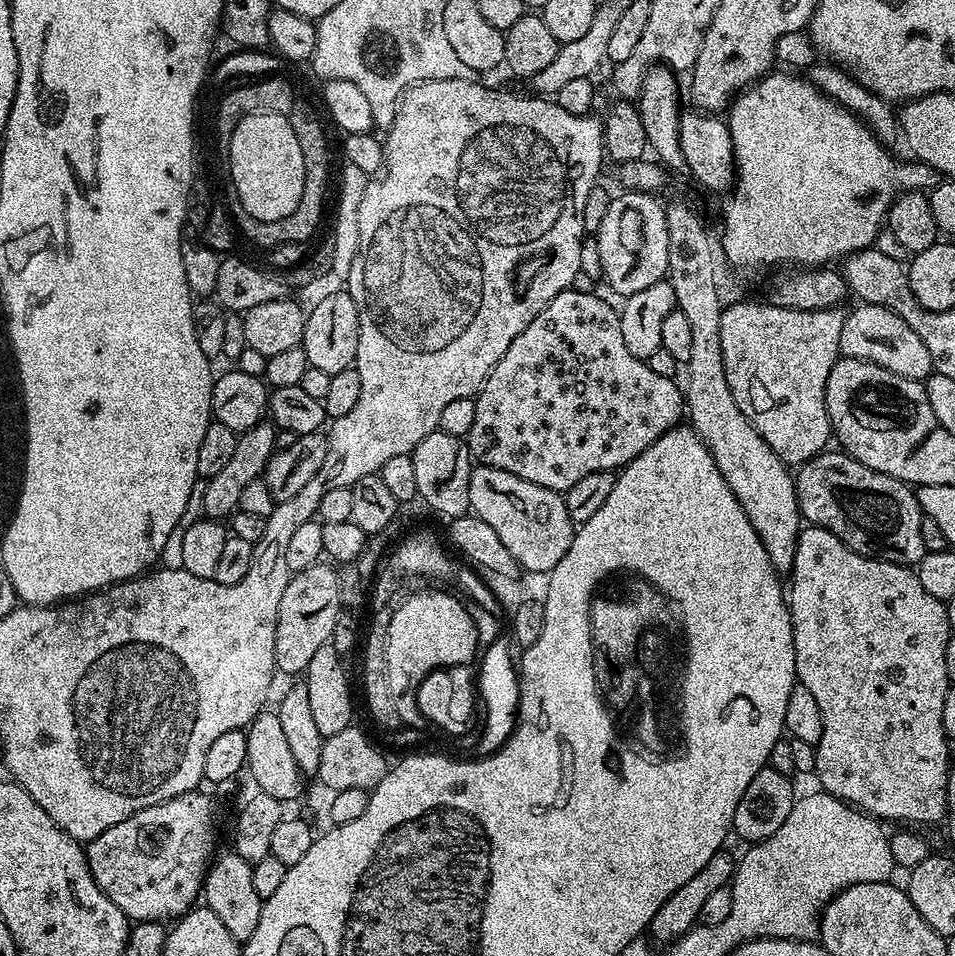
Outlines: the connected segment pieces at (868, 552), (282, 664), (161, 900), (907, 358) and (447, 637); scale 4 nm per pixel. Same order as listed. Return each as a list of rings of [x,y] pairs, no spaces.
[[[825,450],[813,460],[807,460],[795,473],[796,501],[801,517],[809,525],[830,530],[830,534],[838,537],[852,552],[895,564],[919,564],[926,551],[922,542],[922,522],[926,517],[920,510],[915,491],[898,478],[890,478],[890,474],[870,470],[870,466],[858,462],[843,450],[832,451]]]
[[[318,562],[306,570],[289,575],[282,602],[278,606],[274,638],[274,662],[281,673],[285,672],[288,676],[307,673],[310,658],[314,658],[314,653],[332,639],[334,626],[342,615],[340,604],[340,578],[331,563]]]
[[[197,790],[194,792],[183,792],[180,796],[170,798],[161,804],[146,806],[146,810],[138,810],[138,814],[126,818],[126,822],[118,822],[118,826],[110,826],[110,830],[98,834],[98,838],[87,841],[86,851],[88,854],[90,874],[94,874],[94,882],[98,882],[98,886],[106,894],[106,898],[110,898],[110,902],[114,902],[114,906],[118,906],[118,910],[122,910],[122,914],[126,914],[129,921],[139,922],[141,920],[155,920],[157,922],[172,922],[183,916],[185,912],[189,911],[189,909],[197,903],[204,886],[204,873],[208,871],[210,861],[214,856],[212,847],[214,847],[215,844],[216,804],[204,793],[204,790]]]
[[[857,303],[855,307],[852,313],[849,311],[844,317],[840,339],[841,357],[865,360],[882,366],[902,378],[921,382],[932,375],[934,365],[930,358],[930,350],[926,350],[922,338],[918,338],[918,334],[914,334],[914,330],[910,330],[910,326],[906,326],[906,322],[898,318],[898,314],[873,304]]]
[[[416,590],[392,609],[392,630],[386,637],[386,666],[393,696],[400,698],[403,692],[411,693],[440,668],[473,663],[478,652],[475,624],[464,609],[465,601],[455,600],[451,594],[448,590]]]

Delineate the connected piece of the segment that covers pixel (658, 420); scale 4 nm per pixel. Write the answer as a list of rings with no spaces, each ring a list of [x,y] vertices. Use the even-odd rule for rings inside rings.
[[[569,290],[558,294],[558,298],[554,298],[554,302],[550,302],[550,306],[546,306],[546,310],[542,310],[542,314],[538,314],[538,318],[534,318],[534,322],[530,322],[530,326],[526,326],[526,330],[522,330],[518,338],[514,338],[514,342],[510,342],[510,350],[506,350],[506,354],[498,358],[494,370],[490,370],[486,382],[474,397],[474,426],[470,426],[468,431],[466,447],[477,465],[485,464],[491,468],[506,470],[518,478],[526,478],[526,482],[534,482],[563,494],[570,490],[570,486],[574,486],[574,482],[586,478],[586,474],[623,468],[631,460],[638,458],[638,454],[642,454],[642,450],[651,446],[663,432],[677,427],[686,412],[686,396],[681,385],[679,388],[676,383],[673,378],[662,378],[654,374],[647,362],[639,360],[637,356],[630,354],[630,350],[626,350],[626,342],[622,339],[620,313],[615,307],[612,309],[596,292],[582,294]]]

